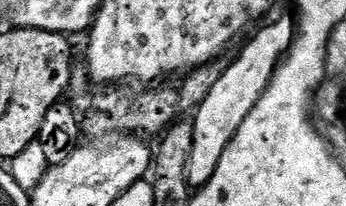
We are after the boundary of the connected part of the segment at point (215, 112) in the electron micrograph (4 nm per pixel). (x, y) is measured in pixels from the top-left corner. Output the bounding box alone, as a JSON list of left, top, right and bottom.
[188,17,296,187]

